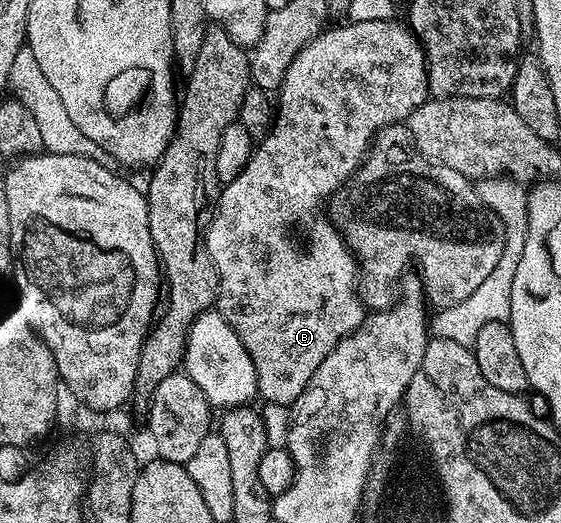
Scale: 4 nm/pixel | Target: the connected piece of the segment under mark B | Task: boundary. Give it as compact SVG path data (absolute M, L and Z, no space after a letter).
M397 19L384 22L345 22L339 28L327 27L319 32L296 58L292 58L292 66L288 66L288 74L284 74L284 82L276 93L276 111L272 116L272 123L266 129L266 137L257 141L253 154L248 158L248 166L232 182L228 182L217 193L216 203L212 208L212 215L204 228L204 243L208 254L214 263L218 275L218 298L216 310L236 330L240 342L244 342L244 350L248 350L248 358L252 358L252 366L256 366L256 382L258 396L267 404L293 405L296 398L308 386L312 374L332 354L332 350L344 338L348 338L362 325L368 315L368 309L362 303L360 295L360 269L354 254L342 240L340 233L330 223L329 215L323 209L334 193L354 175L354 171L362 165L374 137L380 130L393 124L409 121L410 115L428 99L428 74L426 73L426 55L421 42L415 38L413 32L405 23L398 24Z

